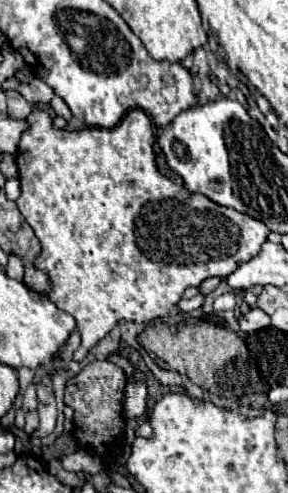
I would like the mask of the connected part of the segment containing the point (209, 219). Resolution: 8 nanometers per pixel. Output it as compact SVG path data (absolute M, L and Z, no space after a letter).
M34 107L34 111L28 117L28 131L22 135L18 153L16 153L16 165L18 165L18 177L22 183L22 195L16 199L16 205L20 209L20 213L24 215L24 219L28 221L28 225L34 229L36 237L42 243L42 253L36 261L38 269L46 271L50 281L52 281L52 291L50 291L50 301L70 313L76 323L78 323L78 331L82 335L82 345L74 351L72 359L74 361L82 361L88 353L90 347L94 347L118 321L126 319L126 321L134 321L134 323L146 323L150 319L162 317L162 315L176 315L176 303L182 299L182 293L186 287L198 287L204 279L218 275L218 277L226 277L230 275L234 269L238 269L238 265L250 261L252 257L256 257L260 253L262 243L268 239L270 229L262 223L256 221L244 213L238 213L236 209L230 207L222 207L216 205L214 201L210 201L208 197L196 195L196 193L188 193L182 185L176 185L174 181L170 181L168 177L160 175L156 169L156 161L154 161L154 131L152 131L152 121L148 119L148 115L140 109L132 109L124 115L124 119L112 127L106 129L96 126L85 127L82 131L64 131L64 129L56 129L52 127L52 117L50 113L46 113L40 107Z

